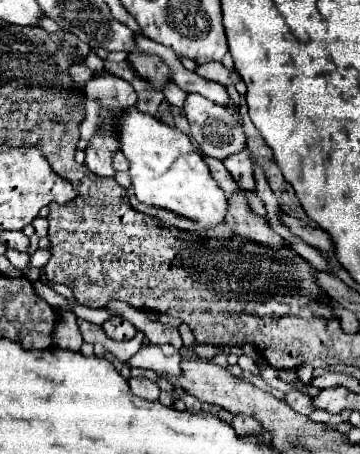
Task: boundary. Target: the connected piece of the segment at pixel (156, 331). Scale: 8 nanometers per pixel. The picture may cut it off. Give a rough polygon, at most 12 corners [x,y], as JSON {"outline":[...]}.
{"outline":[[124,302],[106,306],[110,312],[132,322],[156,344],[182,348],[178,328],[148,318]]}

